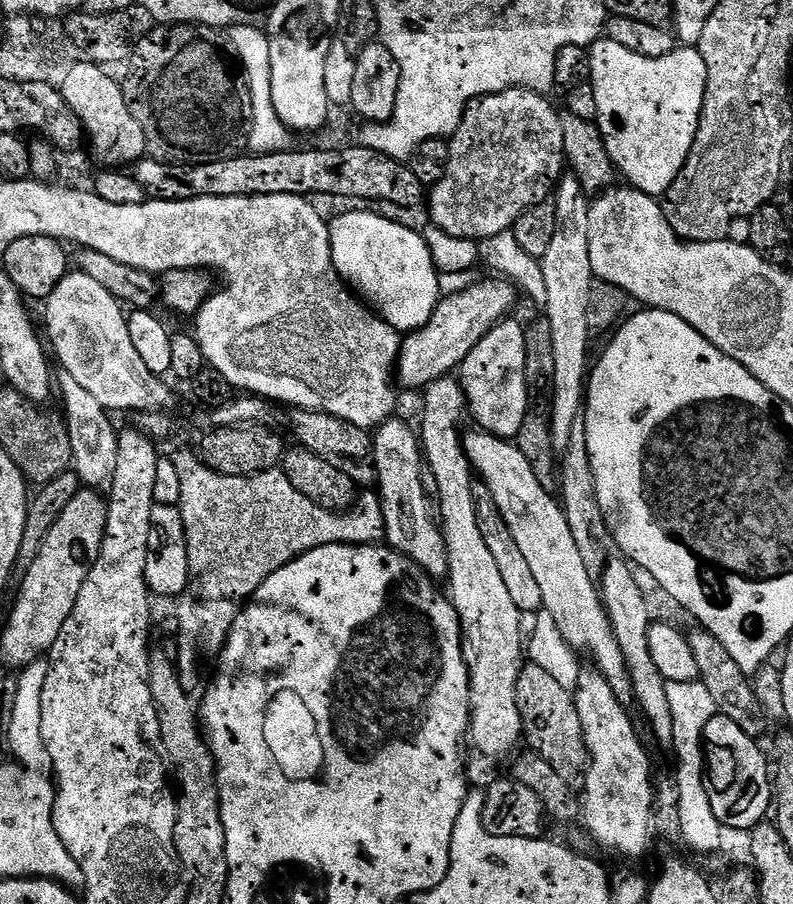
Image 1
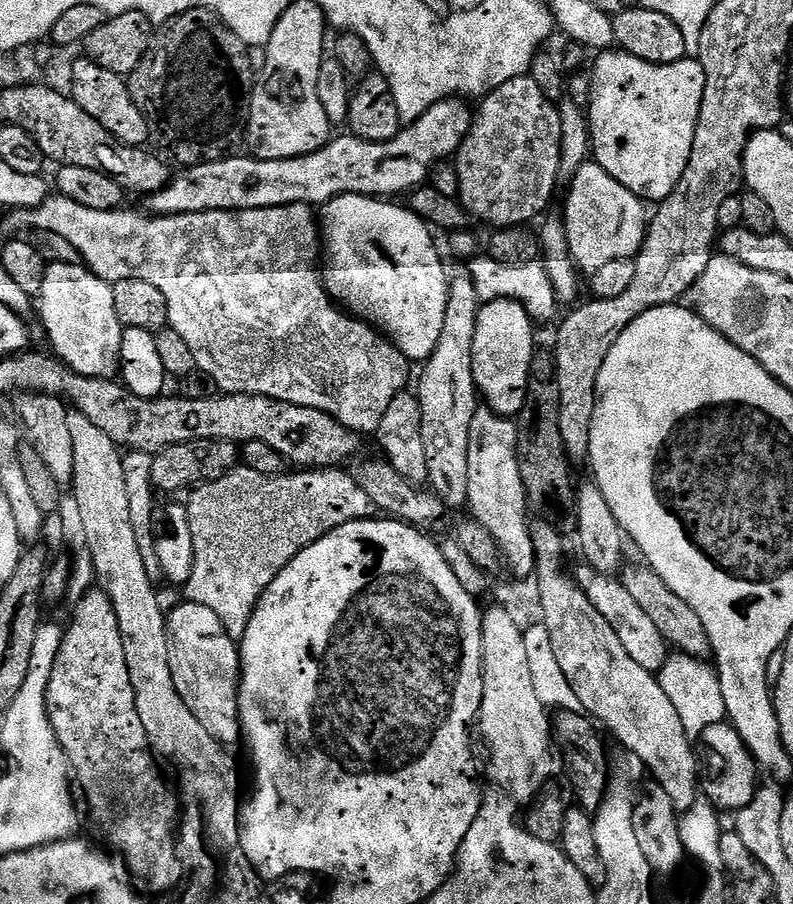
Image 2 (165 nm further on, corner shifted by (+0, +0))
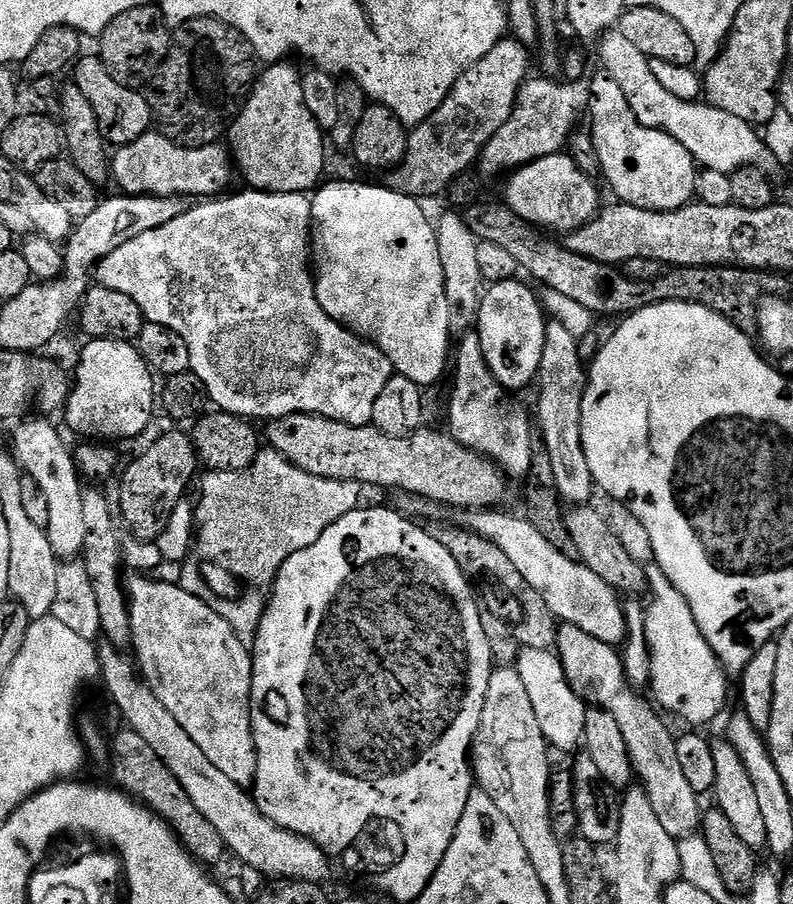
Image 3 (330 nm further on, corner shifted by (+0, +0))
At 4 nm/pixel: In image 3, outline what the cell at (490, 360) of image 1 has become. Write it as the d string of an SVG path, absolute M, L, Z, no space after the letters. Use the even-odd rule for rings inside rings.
M522 280L493 284L480 297L478 331L483 353L500 385L509 390L524 388L539 377L542 346L546 346L546 313L541 297L532 293Z

